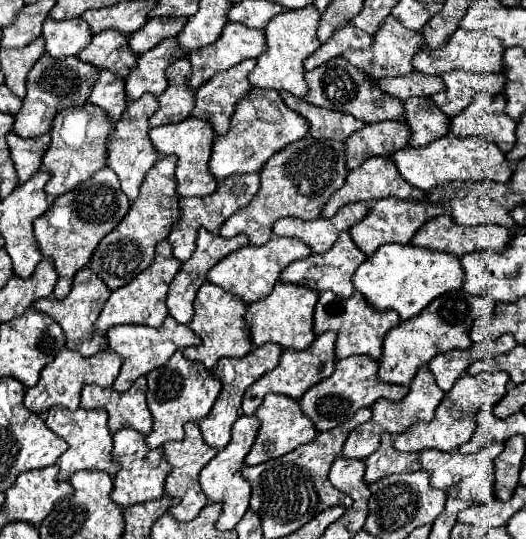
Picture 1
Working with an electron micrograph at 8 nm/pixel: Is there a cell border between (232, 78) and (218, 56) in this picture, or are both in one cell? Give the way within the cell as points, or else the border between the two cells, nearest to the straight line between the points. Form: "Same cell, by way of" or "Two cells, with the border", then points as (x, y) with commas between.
Two cells, with the border (194, 90), (204, 85), (218, 72), (233, 68), (245, 59), (256, 59)

